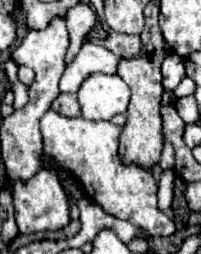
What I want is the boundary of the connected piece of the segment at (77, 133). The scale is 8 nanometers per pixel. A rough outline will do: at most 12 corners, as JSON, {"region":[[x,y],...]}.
{"region":[[66,118],[40,122],[44,154],[84,198],[148,238],[176,230],[156,206],[148,168],[122,164],[120,126]]}

